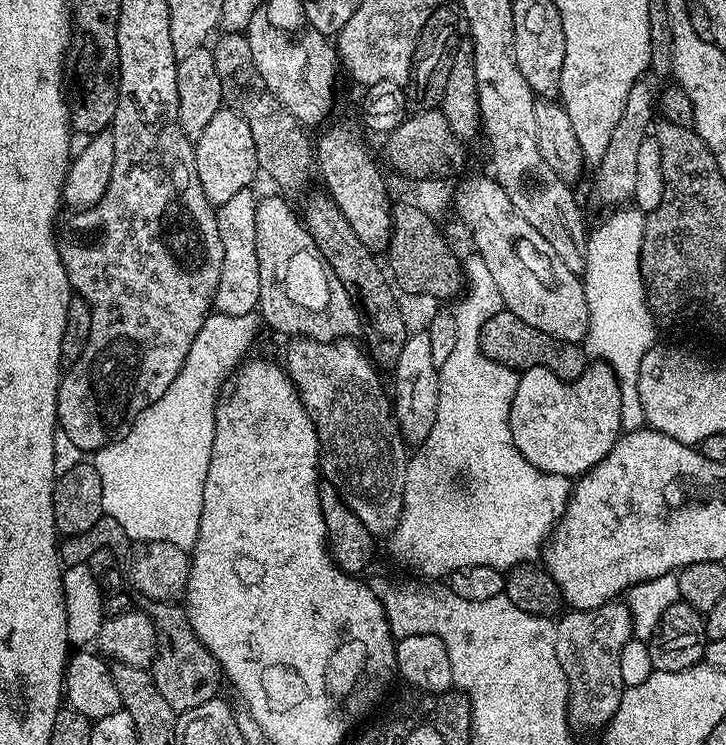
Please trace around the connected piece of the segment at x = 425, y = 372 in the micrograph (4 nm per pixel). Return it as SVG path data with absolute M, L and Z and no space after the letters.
M420 330L420 332L413 331L406 338L406 346L402 346L402 354L398 356L398 362L396 363L394 369L394 375L392 384L390 380L390 388L394 393L394 415L396 418L396 423L400 425L400 435L403 436L405 445L408 446L419 446L423 444L426 437L430 434L430 430L434 430L434 418L438 418L438 382L440 381L440 369L434 362L434 358L430 358L430 334L426 330Z

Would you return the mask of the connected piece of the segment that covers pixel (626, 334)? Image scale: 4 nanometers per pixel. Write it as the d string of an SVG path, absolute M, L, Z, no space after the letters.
M616 210L597 226L588 238L586 289L589 328L586 352L608 365L616 374L621 390L621 426L624 432L645 427L642 402L639 401L638 374L643 355L657 343L657 321L648 308L644 279L640 273L640 251L645 213Z

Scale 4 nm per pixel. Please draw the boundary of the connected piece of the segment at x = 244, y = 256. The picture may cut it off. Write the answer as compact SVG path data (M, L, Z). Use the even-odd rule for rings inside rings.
M244 188L225 204L216 208L216 221L222 238L222 274L216 287L214 308L227 316L247 316L248 303L256 300L258 282L258 254L256 253L256 205L257 197L252 197L253 189Z

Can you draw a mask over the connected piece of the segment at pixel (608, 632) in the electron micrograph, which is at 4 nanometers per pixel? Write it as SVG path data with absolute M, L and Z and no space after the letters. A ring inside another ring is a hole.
M609 602L598 606L594 610L578 612L565 611L565 616L556 624L556 653L562 670L568 677L568 723L573 729L597 728L603 729L614 718L614 714L620 709L620 699L625 686L622 682L622 666L620 665L620 651L626 642L633 639L632 622L634 616L629 611L627 603Z

